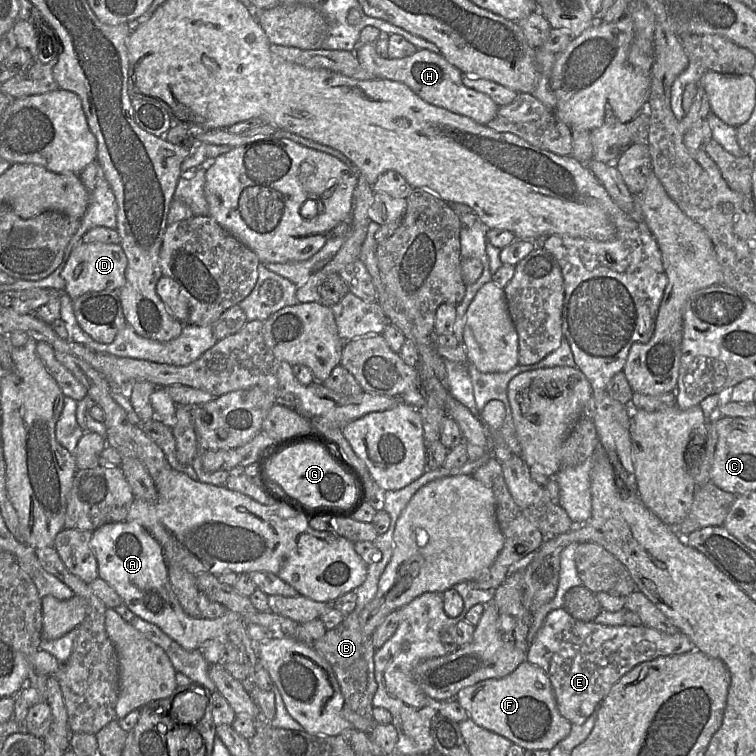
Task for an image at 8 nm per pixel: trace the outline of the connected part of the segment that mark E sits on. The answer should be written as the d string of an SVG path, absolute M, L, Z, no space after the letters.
M559 608L546 616L525 660L539 666L548 676L560 714L572 725L582 725L597 711L612 686L636 665L692 650L695 650L694 643L680 631L667 634L645 625L607 626L594 621L582 622Z

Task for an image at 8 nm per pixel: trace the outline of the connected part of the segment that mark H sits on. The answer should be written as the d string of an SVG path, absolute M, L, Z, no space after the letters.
M375 43L359 44L354 52L360 65L372 73L377 79L389 79L407 85L424 101L438 107L445 108L452 113L460 114L471 118L481 125L487 125L497 115L499 106L482 92L466 87L462 83L462 73L455 66L450 64L441 54L426 49L417 50L414 54L400 59L382 58L376 53Z

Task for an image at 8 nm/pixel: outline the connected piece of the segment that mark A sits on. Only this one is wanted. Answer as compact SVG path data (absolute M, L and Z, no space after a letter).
M124 521L104 524L92 532L90 547L97 560L98 577L117 592L123 604L134 615L158 626L185 650L200 648L205 642L214 638L226 639L229 624L237 619L242 619L246 626L261 625L272 630L275 635L305 642L298 635L299 623L270 611L248 615L226 611L221 617L215 619L191 617L186 614L171 588L160 544L139 523Z

